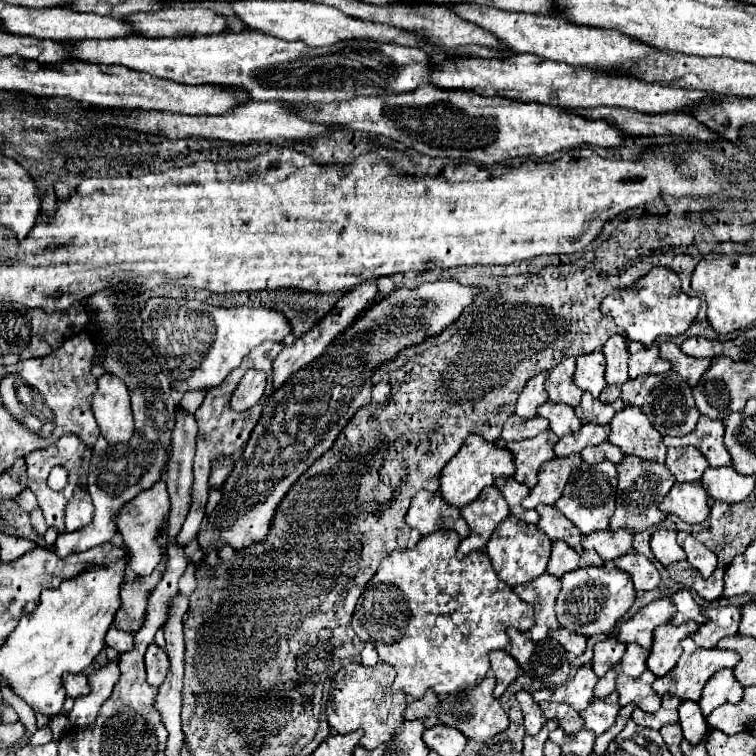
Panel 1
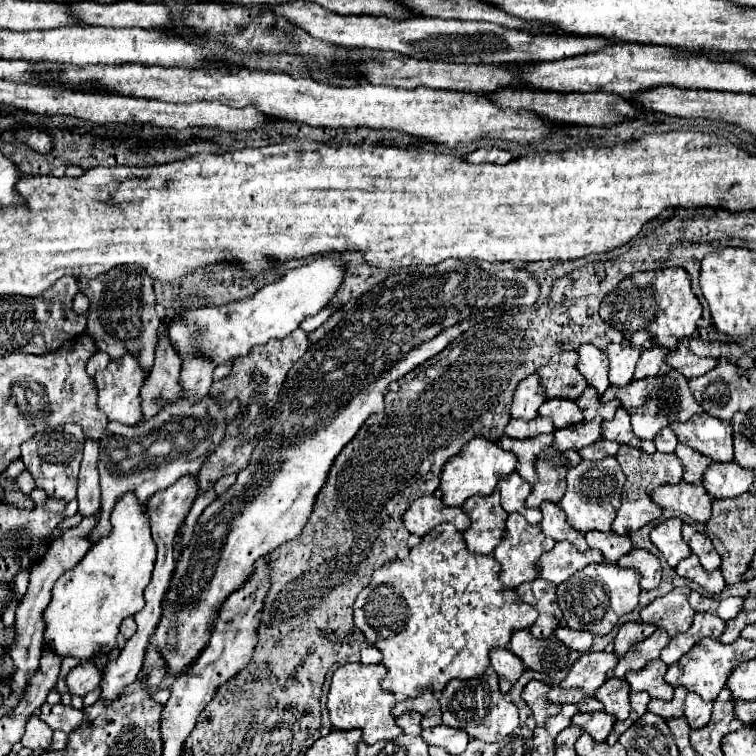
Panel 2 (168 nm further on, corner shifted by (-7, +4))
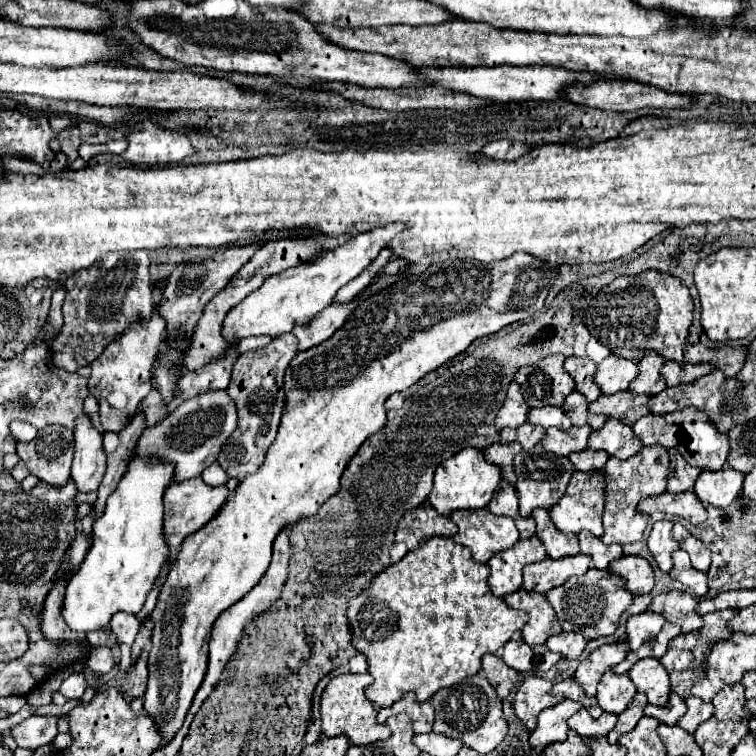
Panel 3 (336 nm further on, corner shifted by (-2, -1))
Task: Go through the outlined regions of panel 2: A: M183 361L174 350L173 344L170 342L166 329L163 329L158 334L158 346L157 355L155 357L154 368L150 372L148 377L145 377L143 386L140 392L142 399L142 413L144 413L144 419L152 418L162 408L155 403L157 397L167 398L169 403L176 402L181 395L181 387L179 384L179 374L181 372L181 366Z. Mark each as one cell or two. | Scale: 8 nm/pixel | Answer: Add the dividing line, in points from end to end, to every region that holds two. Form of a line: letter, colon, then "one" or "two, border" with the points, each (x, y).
A: one

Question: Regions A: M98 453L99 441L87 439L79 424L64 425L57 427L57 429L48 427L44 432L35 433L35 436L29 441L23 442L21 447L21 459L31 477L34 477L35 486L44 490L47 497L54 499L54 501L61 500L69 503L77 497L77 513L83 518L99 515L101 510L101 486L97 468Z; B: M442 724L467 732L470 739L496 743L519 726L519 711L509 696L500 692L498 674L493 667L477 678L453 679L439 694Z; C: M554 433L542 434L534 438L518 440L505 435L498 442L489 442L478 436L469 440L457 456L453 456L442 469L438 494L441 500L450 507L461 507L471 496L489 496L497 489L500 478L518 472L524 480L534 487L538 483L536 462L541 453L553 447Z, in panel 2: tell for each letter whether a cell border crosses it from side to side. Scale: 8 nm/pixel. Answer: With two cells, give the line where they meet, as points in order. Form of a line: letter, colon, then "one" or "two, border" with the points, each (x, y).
A: two, border (86, 438), (78, 469), (77, 496)
B: one
C: two, border (498, 442), (500, 446), (516, 456), (515, 471)

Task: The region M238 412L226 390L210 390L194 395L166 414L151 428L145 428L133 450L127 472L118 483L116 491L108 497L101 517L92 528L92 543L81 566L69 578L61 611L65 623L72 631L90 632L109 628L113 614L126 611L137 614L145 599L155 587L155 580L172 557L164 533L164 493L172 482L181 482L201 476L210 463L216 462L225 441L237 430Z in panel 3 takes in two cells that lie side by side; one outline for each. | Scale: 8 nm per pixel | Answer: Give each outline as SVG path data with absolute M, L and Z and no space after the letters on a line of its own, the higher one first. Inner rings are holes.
M210 390L183 401L155 426L145 428L132 454L174 463L174 482L185 481L201 476L210 463L216 462L225 441L237 426L237 407L228 392Z
M133 455L127 472L118 483L116 491L108 497L101 517L95 520L92 528L92 543L81 566L69 578L65 590L64 606L61 611L65 623L72 631L90 632L109 628L113 614L126 611L137 614L145 604L145 599L155 587L155 580L172 557L164 533L164 493L174 482L174 463L158 458L145 458Z

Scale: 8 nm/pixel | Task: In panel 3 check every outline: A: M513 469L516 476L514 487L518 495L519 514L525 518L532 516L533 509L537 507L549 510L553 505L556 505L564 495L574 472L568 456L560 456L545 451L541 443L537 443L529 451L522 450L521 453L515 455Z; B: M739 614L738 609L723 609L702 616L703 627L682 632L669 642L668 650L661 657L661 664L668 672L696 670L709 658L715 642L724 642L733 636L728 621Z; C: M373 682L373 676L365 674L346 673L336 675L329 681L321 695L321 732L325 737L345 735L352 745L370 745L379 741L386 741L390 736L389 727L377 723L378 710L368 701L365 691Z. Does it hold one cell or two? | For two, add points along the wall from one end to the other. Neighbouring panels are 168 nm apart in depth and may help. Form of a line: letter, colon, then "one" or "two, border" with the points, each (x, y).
A: one
B: one
C: one

